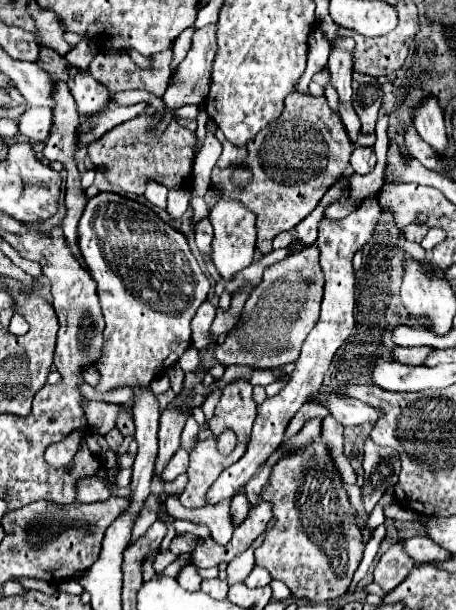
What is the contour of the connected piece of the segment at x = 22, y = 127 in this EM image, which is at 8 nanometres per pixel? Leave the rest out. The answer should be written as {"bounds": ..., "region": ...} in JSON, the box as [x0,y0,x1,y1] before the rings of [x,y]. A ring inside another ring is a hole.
{"bounds":[17,107,53,141],"region":[[[29,107],[17,121],[19,133],[29,141],[45,141],[49,137],[49,127],[53,123],[51,109],[45,107]]]}

